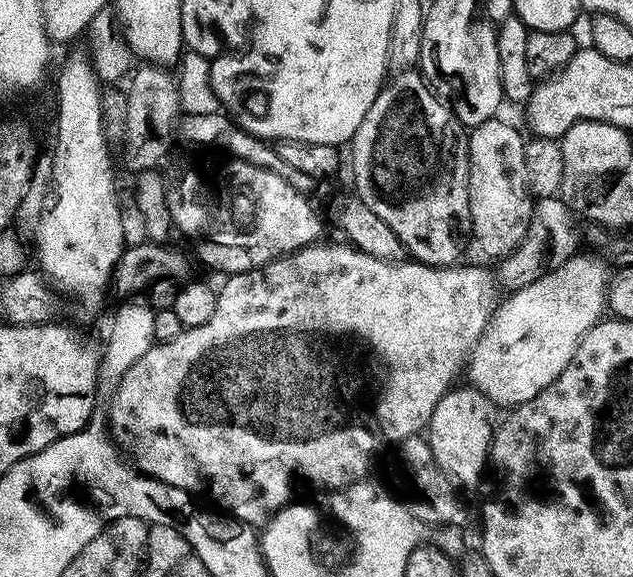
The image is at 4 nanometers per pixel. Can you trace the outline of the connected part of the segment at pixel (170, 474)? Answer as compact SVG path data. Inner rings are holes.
M313 243L303 245L301 249L295 249L293 253L287 253L286 256L278 258L277 261L266 263L260 269L251 269L245 273L233 273L227 278L228 281L224 286L219 286L216 295L216 310L214 315L210 315L210 319L206 319L206 323L202 323L202 327L190 327L185 329L183 333L178 334L176 338L169 341L162 341L150 347L150 351L146 351L146 355L142 355L142 359L138 359L138 363L134 363L134 367L130 367L130 371L126 371L126 375L120 380L119 387L116 392L111 394L110 401L112 406L108 409L107 428L110 430L110 436L118 446L121 454L139 472L146 477L152 477L156 481L161 481L167 485L173 485L176 489L186 489L193 495L201 495L200 493L209 493L218 504L221 510L227 511L235 520L241 523L247 523L252 527L260 527L267 522L285 505L293 504L296 493L296 485L313 485L319 491L335 491L337 489L345 489L347 485L353 485L355 481L367 478L369 476L368 468L372 465L372 460L376 457L376 452L380 449L380 437L384 441L396 441L403 443L407 437L417 436L421 431L427 430L430 415L434 415L434 407L438 407L438 403L444 398L444 394L453 388L456 376L461 376L462 370L468 364L468 358L472 355L472 349L478 343L478 339L486 331L488 320L492 318L492 314L496 312L498 304L498 296L496 297L496 289L498 290L498 277L495 272L492 273L488 269L483 269L480 263L457 263L447 267L439 265L424 265L421 261L405 259L402 261L383 261L382 259L374 259L374 255L366 255L362 250L353 247L351 244L344 245L324 245L325 243Z

